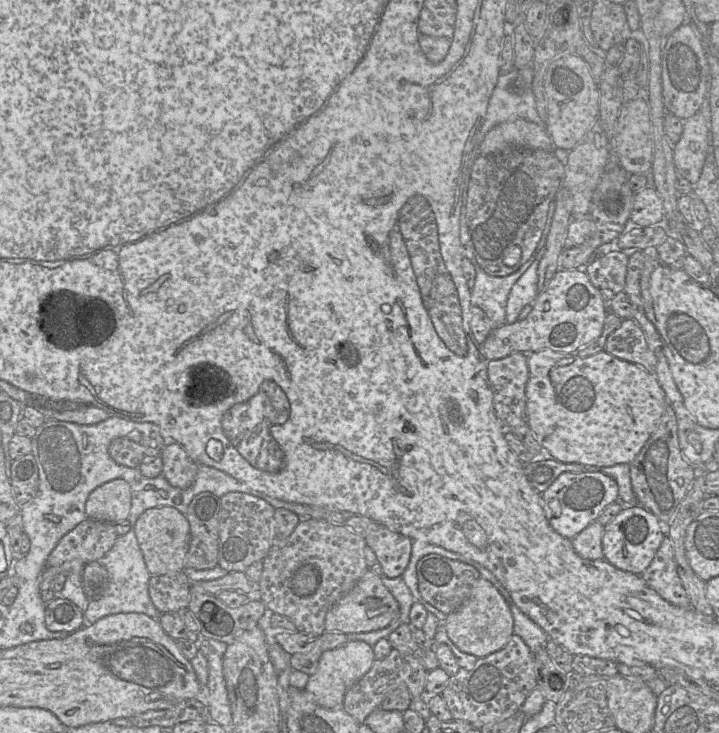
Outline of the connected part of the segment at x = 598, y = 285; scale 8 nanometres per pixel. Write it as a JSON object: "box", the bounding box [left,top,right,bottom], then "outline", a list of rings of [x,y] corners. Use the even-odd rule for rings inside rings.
{"box":[577,251,629,302],"outline":[[[611,251],[596,260],[590,260],[585,267],[577,270],[585,271],[591,284],[600,292],[603,299],[609,302],[618,293],[624,292],[628,262],[629,257],[623,252]]]}

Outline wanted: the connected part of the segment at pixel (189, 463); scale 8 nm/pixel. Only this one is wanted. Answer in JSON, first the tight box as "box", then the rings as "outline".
{"box":[161,443,199,489],"outline":[[[171,443],[165,446],[161,457],[162,475],[173,487],[186,489],[193,484],[199,464],[193,461],[179,444]]]}

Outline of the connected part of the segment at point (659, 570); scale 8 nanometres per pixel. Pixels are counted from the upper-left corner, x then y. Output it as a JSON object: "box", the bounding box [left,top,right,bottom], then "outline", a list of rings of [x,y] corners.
{"box":[640,536,690,607],"outline":[[[664,536],[650,565],[640,574],[644,582],[668,603],[690,607],[690,601],[678,576],[673,545],[669,536]]]}

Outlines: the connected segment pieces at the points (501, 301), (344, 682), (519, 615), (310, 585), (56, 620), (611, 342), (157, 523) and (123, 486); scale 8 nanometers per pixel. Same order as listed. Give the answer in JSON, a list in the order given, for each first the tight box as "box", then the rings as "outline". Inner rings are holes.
[{"box":[471,262,529,329],"outline":[[[529,262],[515,273],[496,277],[488,275],[480,265],[475,265],[476,277],[471,287],[472,306],[481,308],[492,323],[493,329],[505,324],[506,304],[513,285],[529,268]]]},{"box":[305,640,375,708],"outline":[[[350,640],[322,654],[317,671],[310,675],[305,690],[325,708],[342,708],[347,690],[370,670],[375,660],[373,646],[361,640]]]},{"box":[497,586,549,653],"outline":[[[497,586],[497,590],[505,598],[511,609],[514,621],[513,633],[521,637],[533,653],[545,647],[546,642],[549,640],[545,631],[514,604],[505,587]]]},{"box":[259,519,367,636],"outline":[[[301,519],[283,546],[272,547],[262,560],[259,595],[266,608],[288,617],[298,632],[321,636],[329,609],[367,571],[363,535],[341,524],[320,519]]]},{"box":[45,598,85,633],"outline":[[[55,598],[46,604],[45,625],[51,632],[72,633],[85,625],[84,613],[72,601]]]},{"box":[604,319,657,373],"outline":[[[634,319],[622,321],[621,325],[608,336],[604,351],[655,373],[657,357],[649,348],[643,330]]]},{"box":[133,506,190,575],"outline":[[[171,506],[148,509],[133,525],[139,547],[150,575],[166,575],[185,570],[185,557],[189,549],[190,526],[185,515]]]},{"box":[87,479,131,523],"outline":[[[114,479],[93,490],[87,498],[88,519],[108,523],[126,522],[131,509],[131,491],[123,479]]]}]

